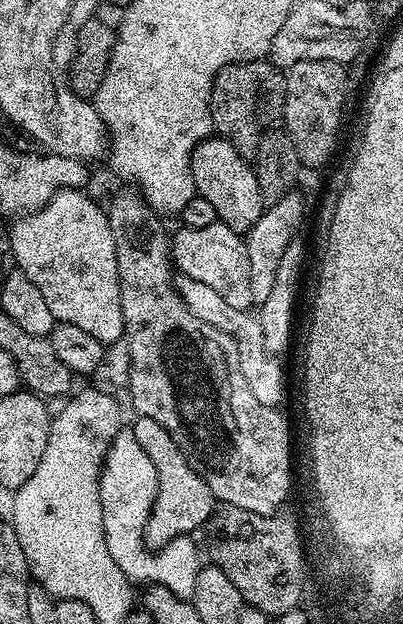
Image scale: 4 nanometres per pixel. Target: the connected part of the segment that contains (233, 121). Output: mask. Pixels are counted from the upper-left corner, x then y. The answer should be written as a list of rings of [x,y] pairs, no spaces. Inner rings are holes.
[[[267,59],[222,67],[211,90],[211,121],[218,138],[228,139],[244,159],[254,160],[261,137],[282,116],[286,92],[286,74]]]

